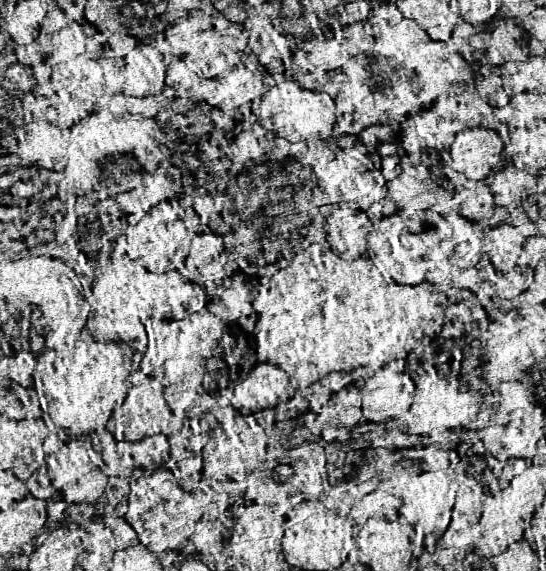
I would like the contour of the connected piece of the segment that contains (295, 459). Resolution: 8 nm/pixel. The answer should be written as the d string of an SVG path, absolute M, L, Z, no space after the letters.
M309 442L293 450L267 450L265 460L247 480L249 480L249 488L245 490L247 498L251 498L257 504L273 508L277 516L287 516L293 510L293 506L299 504L301 500L321 498L323 494L329 492L325 448L319 446L317 442Z

